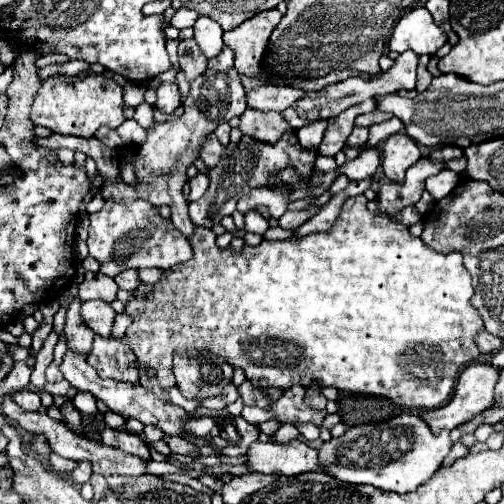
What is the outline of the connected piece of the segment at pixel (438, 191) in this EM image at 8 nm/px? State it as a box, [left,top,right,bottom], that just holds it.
[426,170,460,202]

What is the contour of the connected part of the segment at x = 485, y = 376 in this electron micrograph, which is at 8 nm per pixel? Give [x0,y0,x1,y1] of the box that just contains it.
[420,364,498,432]

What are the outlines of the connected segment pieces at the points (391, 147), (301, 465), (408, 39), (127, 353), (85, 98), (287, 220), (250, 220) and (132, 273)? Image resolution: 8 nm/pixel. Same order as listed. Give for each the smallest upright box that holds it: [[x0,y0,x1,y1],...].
[[382,134,420,184],[244,440,322,476],[388,8,446,56],[88,336,138,384],[30,74,126,138],[280,204,316,228],[244,212,270,236],[114,270,140,292]]

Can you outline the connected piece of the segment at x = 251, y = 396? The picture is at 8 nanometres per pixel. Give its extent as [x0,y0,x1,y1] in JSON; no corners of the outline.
[238,382,282,410]

